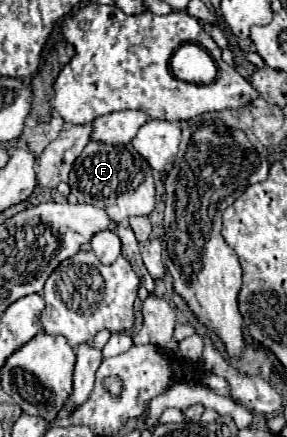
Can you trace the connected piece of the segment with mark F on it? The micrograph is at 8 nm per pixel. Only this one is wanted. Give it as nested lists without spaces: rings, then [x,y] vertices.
[[[91,140],[81,156],[75,160],[75,176],[79,192],[87,204],[103,208],[115,222],[123,222],[129,216],[147,216],[157,206],[157,188],[153,172],[147,160],[131,146],[107,146],[103,142]]]

